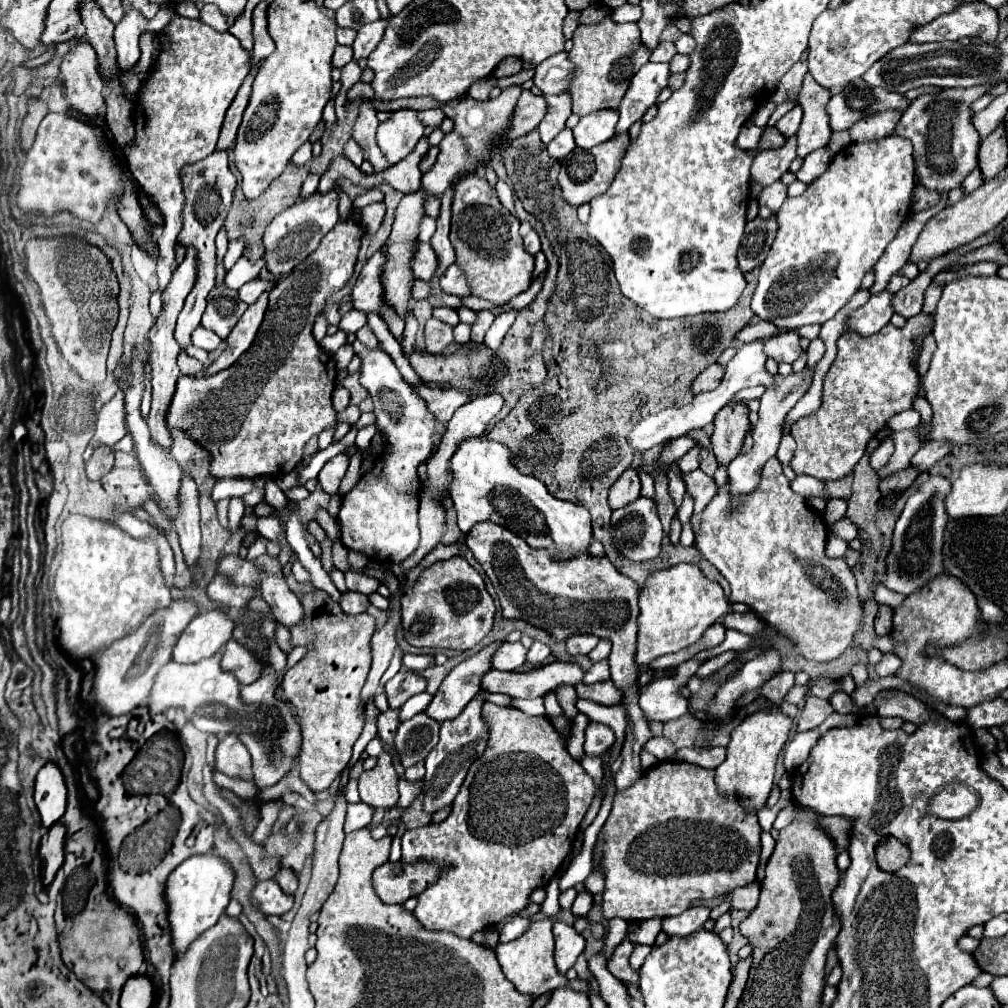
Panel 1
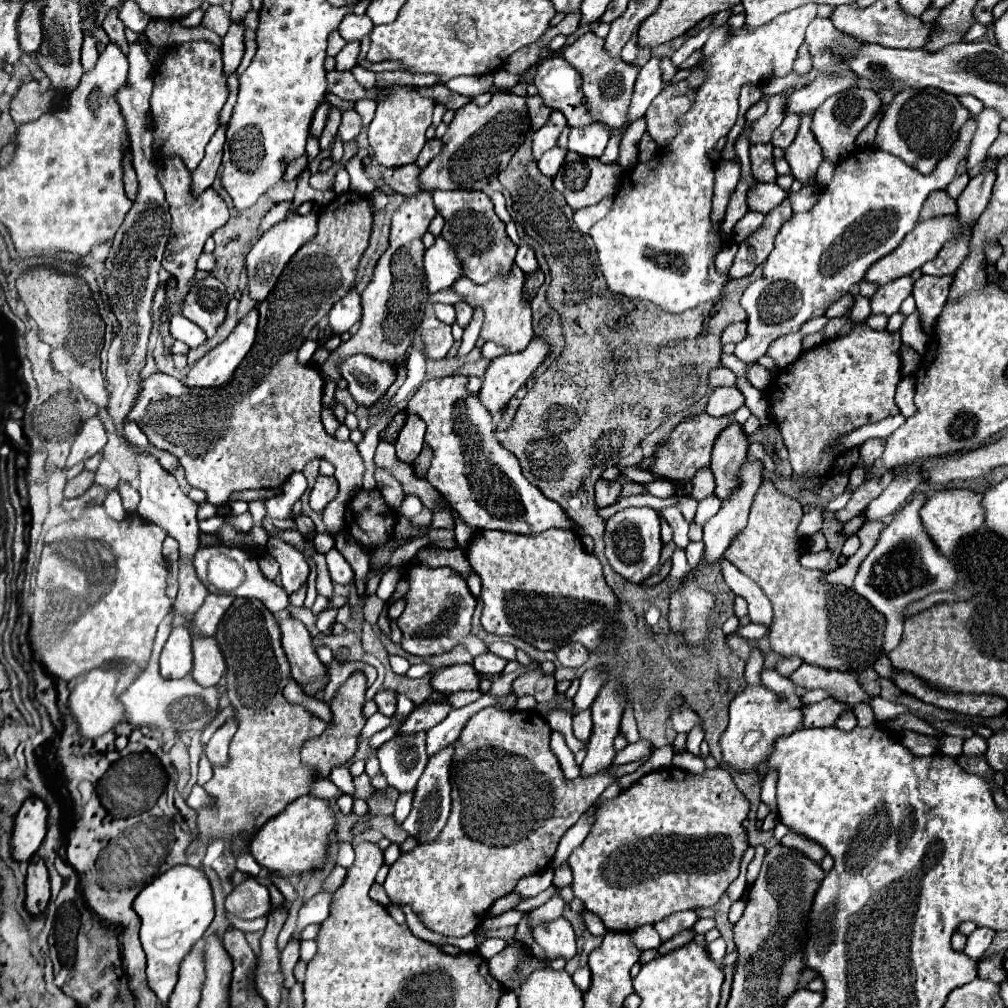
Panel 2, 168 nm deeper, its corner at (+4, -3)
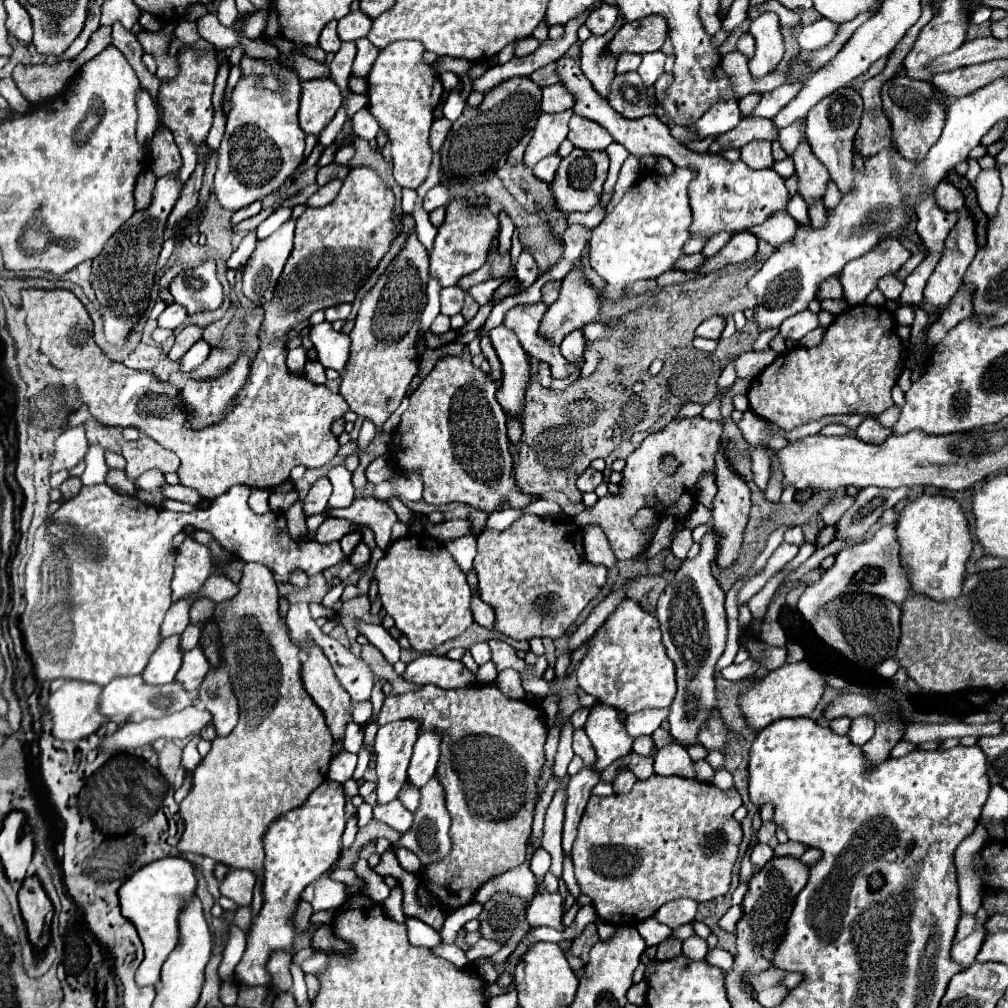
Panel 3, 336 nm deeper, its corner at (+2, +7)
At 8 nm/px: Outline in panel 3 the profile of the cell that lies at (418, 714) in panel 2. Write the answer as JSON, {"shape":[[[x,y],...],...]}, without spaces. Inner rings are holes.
{"shape":[[[402,719],[382,725],[376,733],[376,773],[378,773],[378,803],[396,799],[406,781],[406,769],[412,757],[412,747],[420,733],[420,721]]]}

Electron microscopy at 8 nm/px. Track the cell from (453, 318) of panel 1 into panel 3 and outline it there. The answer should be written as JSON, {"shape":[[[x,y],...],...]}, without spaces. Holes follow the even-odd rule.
{"shape":[[[446,287],[440,293],[440,303],[442,303],[442,313],[444,315],[456,315],[462,309],[464,303],[464,291],[460,291],[458,287]]]}

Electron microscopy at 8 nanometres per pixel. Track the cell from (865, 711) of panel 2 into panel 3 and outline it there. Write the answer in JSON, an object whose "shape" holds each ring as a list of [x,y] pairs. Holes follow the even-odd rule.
{"shape":[[[860,715],[860,717],[852,719],[848,737],[854,745],[864,745],[872,735],[874,735],[874,721],[868,715]]]}

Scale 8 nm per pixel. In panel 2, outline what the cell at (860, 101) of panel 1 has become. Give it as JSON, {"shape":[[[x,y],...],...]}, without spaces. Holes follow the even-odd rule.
{"shape":[[[852,87],[850,91],[842,91],[830,99],[826,99],[822,103],[822,107],[818,107],[814,111],[814,127],[812,133],[818,141],[818,145],[822,147],[822,155],[824,159],[832,161],[832,163],[840,163],[842,159],[846,159],[846,155],[850,155],[850,151],[854,151],[854,141],[858,137],[858,133],[874,119],[874,113],[880,107],[880,97],[878,93],[870,91],[870,89],[860,89],[860,87]]]}

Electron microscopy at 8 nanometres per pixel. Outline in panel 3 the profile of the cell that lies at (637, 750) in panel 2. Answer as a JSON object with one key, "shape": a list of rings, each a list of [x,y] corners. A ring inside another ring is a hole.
{"shape":[[[596,703],[592,707],[584,731],[596,749],[594,769],[598,771],[632,751],[634,739],[624,729],[624,723],[612,723],[612,707],[608,705]]]}

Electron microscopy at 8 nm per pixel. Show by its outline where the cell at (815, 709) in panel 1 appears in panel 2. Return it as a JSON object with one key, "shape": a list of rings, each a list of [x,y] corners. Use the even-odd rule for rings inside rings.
{"shape":[[[824,699],[816,705],[804,707],[804,727],[832,727],[838,717],[848,709],[848,705],[836,699]]]}

